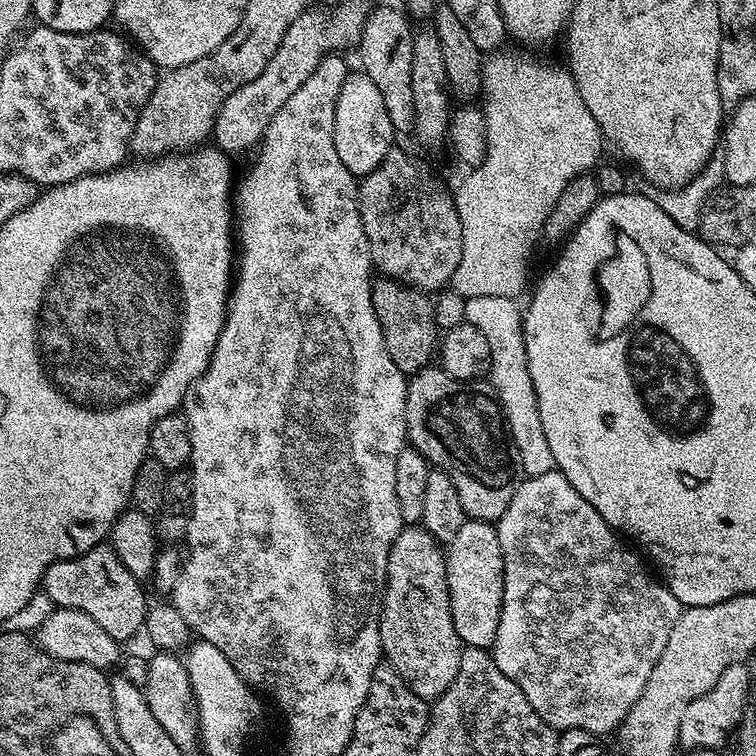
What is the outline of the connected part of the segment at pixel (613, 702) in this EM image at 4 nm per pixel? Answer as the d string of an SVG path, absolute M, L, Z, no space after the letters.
M559 470L521 479L518 490L514 490L514 498L510 498L510 506L506 506L506 514L502 514L502 518L495 521L495 526L498 546L502 546L502 558L504 559L502 610L498 618L498 634L490 649L494 662L498 664L498 669L506 674L506 678L510 678L510 682L520 687L522 694L526 694L526 702L534 706L538 718L542 718L542 722L546 722L552 728L557 730L577 728L578 730L590 730L597 734L615 733L623 724L634 702L642 694L650 678L650 670L654 670L658 658L662 658L662 650L666 650L670 630L674 630L674 622L678 622L682 611L678 598L674 598L667 584L657 579L651 571L648 573L644 569L645 561L639 555L636 557L627 548L629 545L621 539L616 529L611 528L605 522L602 514L598 514L598 510L594 510L594 506L590 506L590 502L586 502L586 498L582 498L582 494L574 490L574 486L570 486L570 482Z

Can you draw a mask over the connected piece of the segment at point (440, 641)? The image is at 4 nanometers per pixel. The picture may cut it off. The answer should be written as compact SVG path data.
M423 526L401 528L386 566L384 595L380 605L380 650L383 659L393 668L419 697L433 701L442 695L459 672L463 647L454 630L450 610L450 590L446 582L445 549Z

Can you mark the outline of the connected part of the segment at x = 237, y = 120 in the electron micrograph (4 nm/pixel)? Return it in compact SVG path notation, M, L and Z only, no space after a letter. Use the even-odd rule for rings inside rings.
M346 4L332 12L311 8L294 18L278 50L274 50L274 58L266 62L266 70L262 70L254 82L238 86L238 90L226 98L210 133L215 147L225 154L240 152L243 148L255 149L264 136L270 118L278 114L286 98L290 98L290 94L294 94L294 90L298 90L298 86L302 86L302 82L314 72L320 59L333 52L344 52L346 48L355 49L359 45L367 13L367 9L358 4Z

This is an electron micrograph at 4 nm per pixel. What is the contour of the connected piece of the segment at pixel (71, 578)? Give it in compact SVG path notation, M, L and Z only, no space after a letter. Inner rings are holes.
M99 544L86 554L69 560L54 562L44 572L42 591L48 595L56 608L82 610L90 614L110 638L127 642L132 635L143 629L150 607L150 600L144 597L145 585L118 562L118 554L107 544Z

